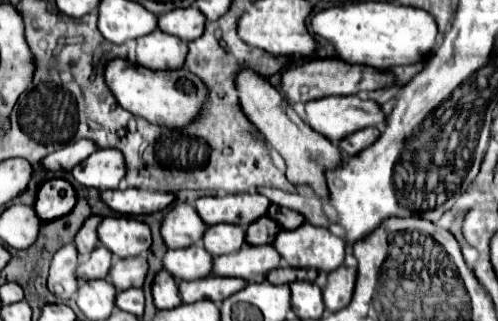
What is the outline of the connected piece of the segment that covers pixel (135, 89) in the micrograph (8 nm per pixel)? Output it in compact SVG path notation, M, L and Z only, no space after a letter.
M129 59L107 61L105 83L123 109L127 109L133 115L145 117L155 125L165 125L165 127L181 127L183 123L191 123L199 107L203 105L203 99L207 97L207 89L199 81L199 77L187 69L153 71L135 65Z

